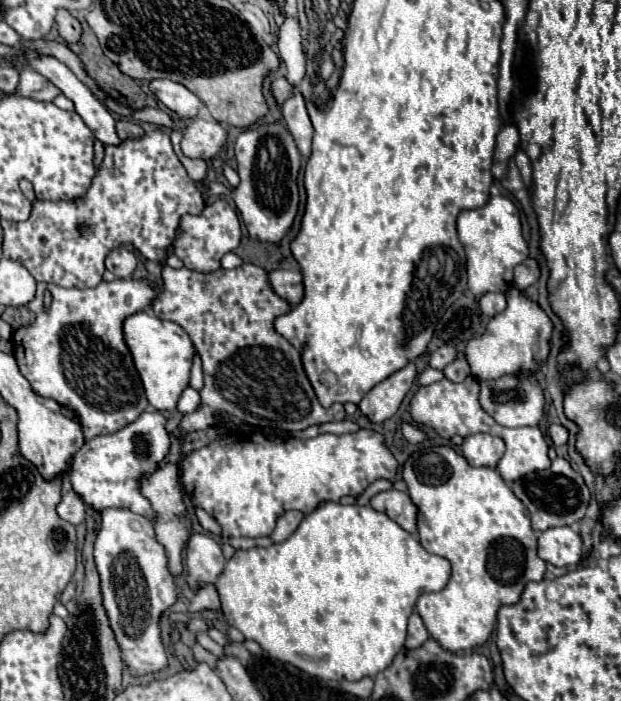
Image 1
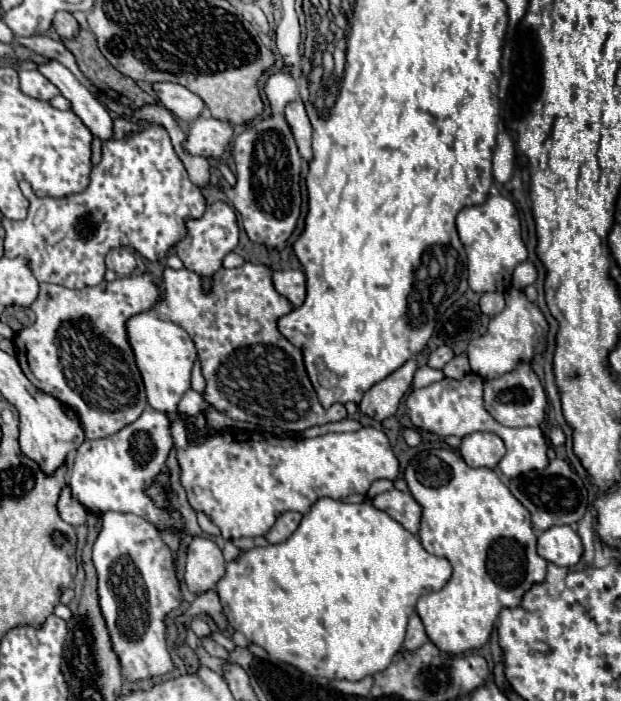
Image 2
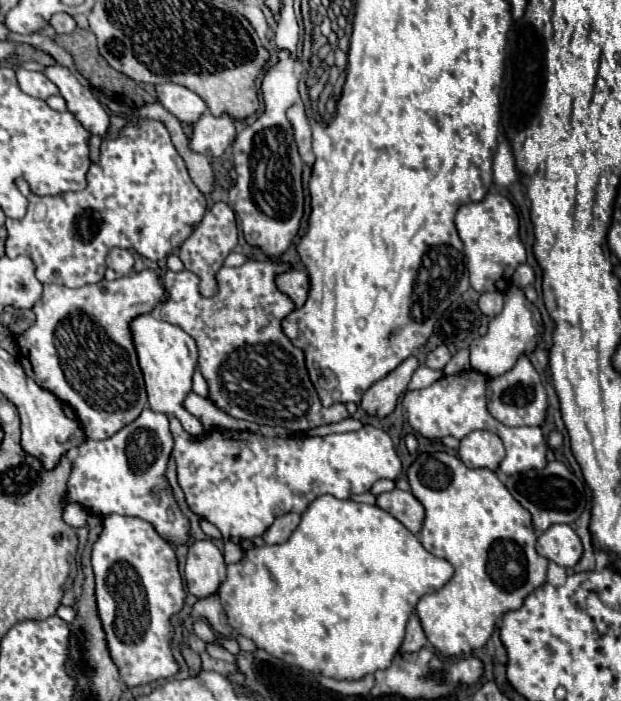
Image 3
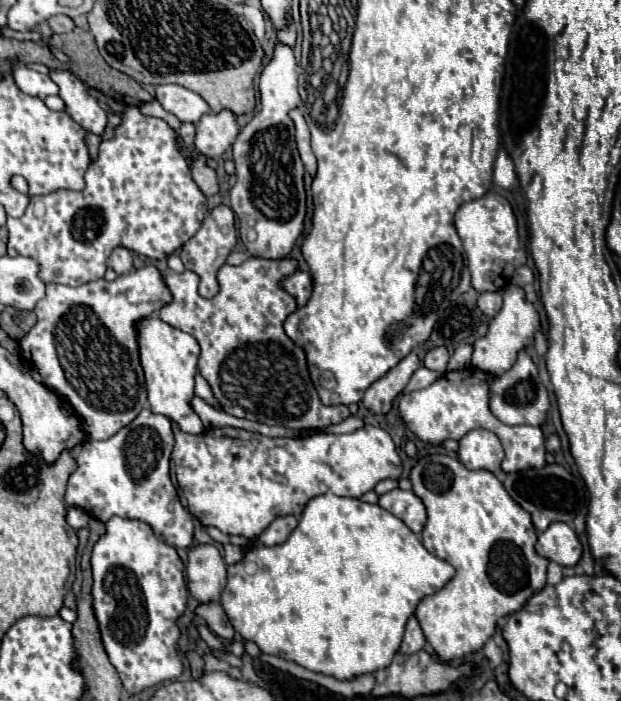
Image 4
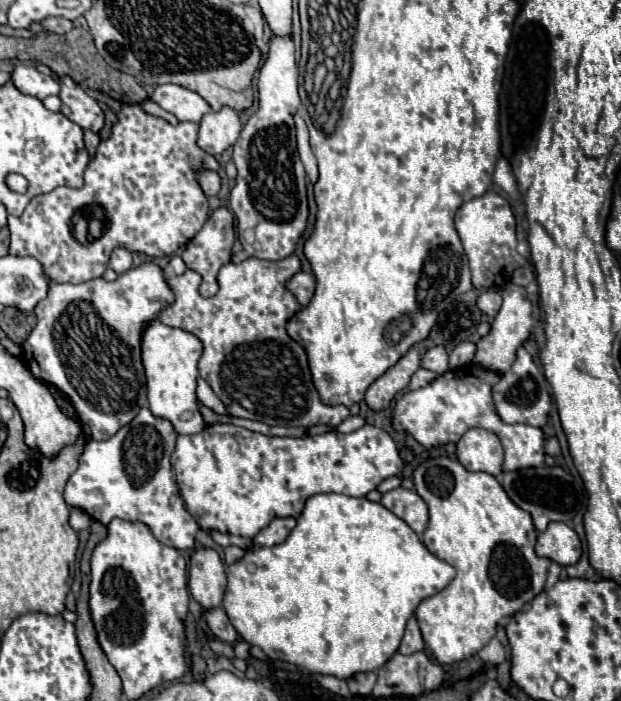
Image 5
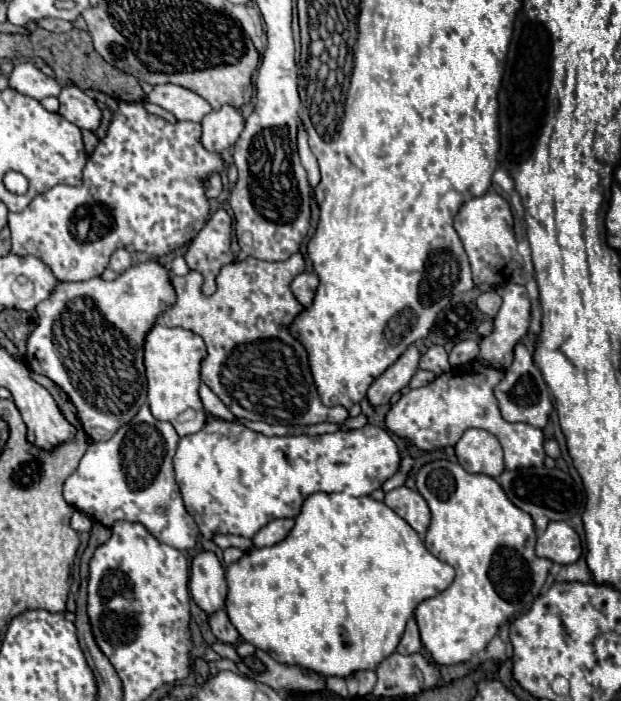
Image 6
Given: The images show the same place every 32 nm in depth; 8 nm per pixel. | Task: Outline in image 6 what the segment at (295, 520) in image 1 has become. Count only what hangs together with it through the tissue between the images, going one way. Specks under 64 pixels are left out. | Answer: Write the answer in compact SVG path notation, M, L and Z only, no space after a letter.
M288 518L272 520L252 538L252 542L256 548L274 546L276 542L282 542L286 538L286 534L288 534L288 530L292 530L292 526L294 526L294 520L288 520Z

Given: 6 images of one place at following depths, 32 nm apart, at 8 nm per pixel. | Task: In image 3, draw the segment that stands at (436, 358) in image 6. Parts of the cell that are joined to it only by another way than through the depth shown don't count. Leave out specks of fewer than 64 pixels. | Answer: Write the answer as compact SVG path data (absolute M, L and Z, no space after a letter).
M438 346L436 350L432 350L428 356L426 356L426 366L432 368L432 370L444 370L444 366L448 364L450 360L450 352L446 346Z

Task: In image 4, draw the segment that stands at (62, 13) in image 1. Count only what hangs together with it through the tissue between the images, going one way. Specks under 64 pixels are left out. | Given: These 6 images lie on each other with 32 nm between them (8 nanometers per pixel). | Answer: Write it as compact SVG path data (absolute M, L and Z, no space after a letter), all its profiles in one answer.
M52 16L48 20L48 26L52 28L52 32L56 34L64 34L64 32L70 32L74 28L74 22L68 18L68 16Z

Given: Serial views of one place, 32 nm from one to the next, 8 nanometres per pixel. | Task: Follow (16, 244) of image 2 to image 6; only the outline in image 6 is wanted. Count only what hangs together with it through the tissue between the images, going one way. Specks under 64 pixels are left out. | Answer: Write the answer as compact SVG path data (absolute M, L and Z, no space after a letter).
M118 102L118 110L112 112L106 136L98 140L94 152L86 160L82 184L54 186L48 192L38 194L22 212L12 212L8 216L12 254L32 254L40 258L60 282L82 282L100 276L106 270L112 252L118 248L138 252L140 244L140 252L160 258L188 246L210 216L206 182L212 174L220 174L226 168L218 152L210 152L202 146L200 136L202 128L196 122L170 124L164 118L150 114L142 102Z

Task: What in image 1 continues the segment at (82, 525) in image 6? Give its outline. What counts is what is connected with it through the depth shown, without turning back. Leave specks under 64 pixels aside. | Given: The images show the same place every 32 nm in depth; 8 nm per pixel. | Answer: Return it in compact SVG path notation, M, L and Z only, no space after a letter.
M64 478L64 488L62 488L62 502L58 504L58 512L62 518L66 518L70 524L82 524L86 518L84 504L76 494L72 494L72 488L68 486L68 480Z

